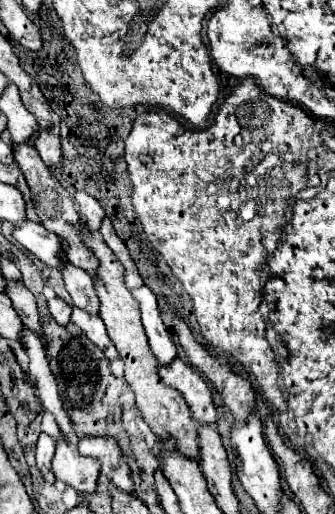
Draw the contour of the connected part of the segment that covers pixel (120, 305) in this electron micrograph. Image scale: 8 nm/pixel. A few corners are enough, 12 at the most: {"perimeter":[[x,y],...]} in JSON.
{"perimeter":[[82,225],[98,257],[100,317],[142,419],[200,459],[186,401],[162,383],[124,267]]}

